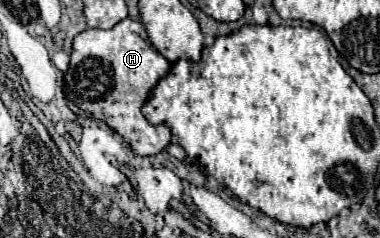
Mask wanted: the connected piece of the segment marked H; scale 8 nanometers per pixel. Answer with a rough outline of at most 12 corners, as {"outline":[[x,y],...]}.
{"outline":[[141,21],[73,39],[65,97],[135,155],[171,131],[141,107],[171,63]]}

